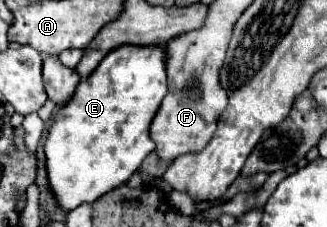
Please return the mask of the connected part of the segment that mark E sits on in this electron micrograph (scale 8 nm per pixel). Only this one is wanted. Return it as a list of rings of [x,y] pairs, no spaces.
[[[119,45],[103,57],[103,61],[87,79],[81,79],[75,97],[55,113],[45,141],[45,155],[49,185],[57,195],[59,207],[73,211],[81,203],[93,203],[101,195],[127,183],[143,159],[155,149],[155,143],[149,137],[149,127],[161,105],[161,99],[167,93],[165,67],[165,45]]]

